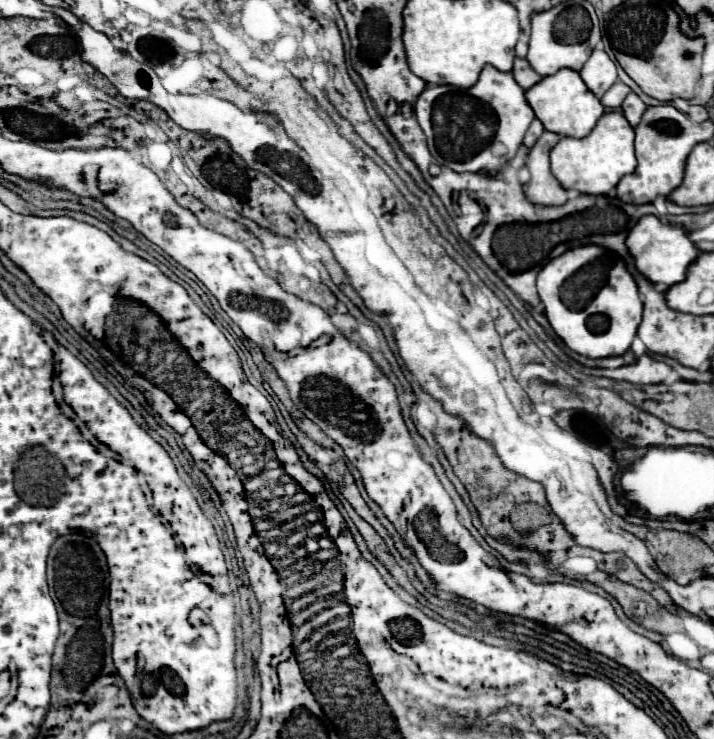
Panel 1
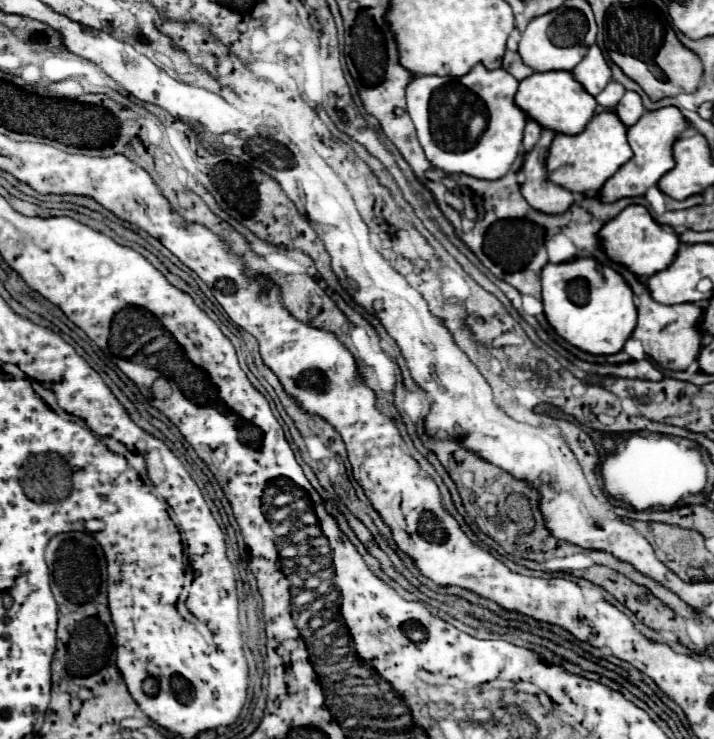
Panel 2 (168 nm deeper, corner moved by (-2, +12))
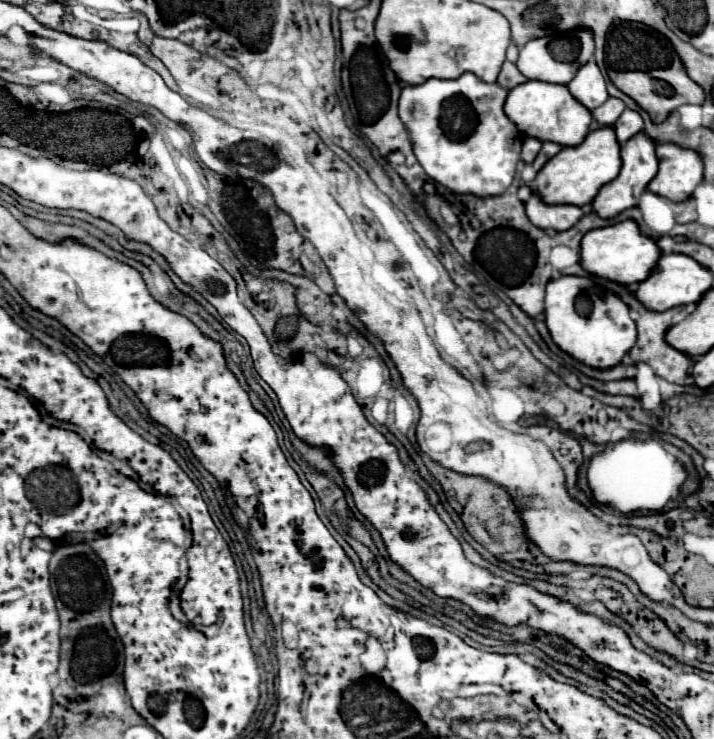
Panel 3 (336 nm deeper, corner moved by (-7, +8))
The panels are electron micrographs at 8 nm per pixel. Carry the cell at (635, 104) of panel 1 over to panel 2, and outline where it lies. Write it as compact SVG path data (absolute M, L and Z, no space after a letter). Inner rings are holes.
M626 92L622 96L622 100L618 102L618 106L614 108L614 114L622 120L624 126L636 124L636 120L644 114L644 106L642 106L640 96L636 92Z

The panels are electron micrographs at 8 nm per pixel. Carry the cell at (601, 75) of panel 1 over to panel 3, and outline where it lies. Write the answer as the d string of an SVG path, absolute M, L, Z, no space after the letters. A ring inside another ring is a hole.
M595 60L583 64L577 70L575 78L567 84L567 88L589 110L595 110L597 106L601 106L609 98L605 78L603 78L603 74L601 74L601 70L599 70Z

